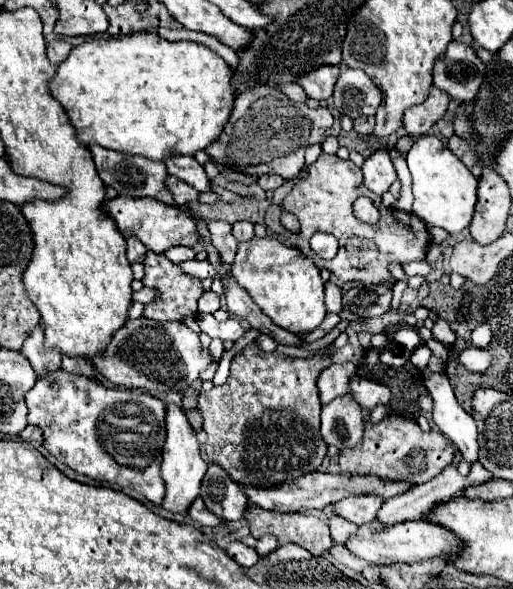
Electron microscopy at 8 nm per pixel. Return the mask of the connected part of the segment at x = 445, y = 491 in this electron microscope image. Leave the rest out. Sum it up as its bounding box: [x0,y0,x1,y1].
[377,460,493,524]

